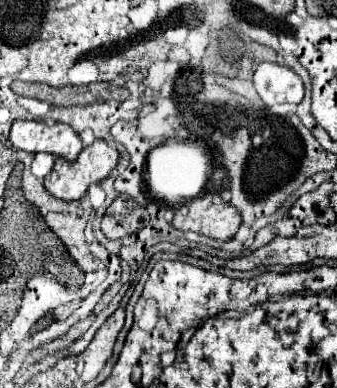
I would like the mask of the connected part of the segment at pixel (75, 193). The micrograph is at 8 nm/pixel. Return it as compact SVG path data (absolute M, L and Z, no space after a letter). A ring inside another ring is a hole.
M96 140L74 162L56 158L52 172L44 178L44 186L54 198L78 200L92 182L104 180L116 168L118 156L118 150L106 140Z

